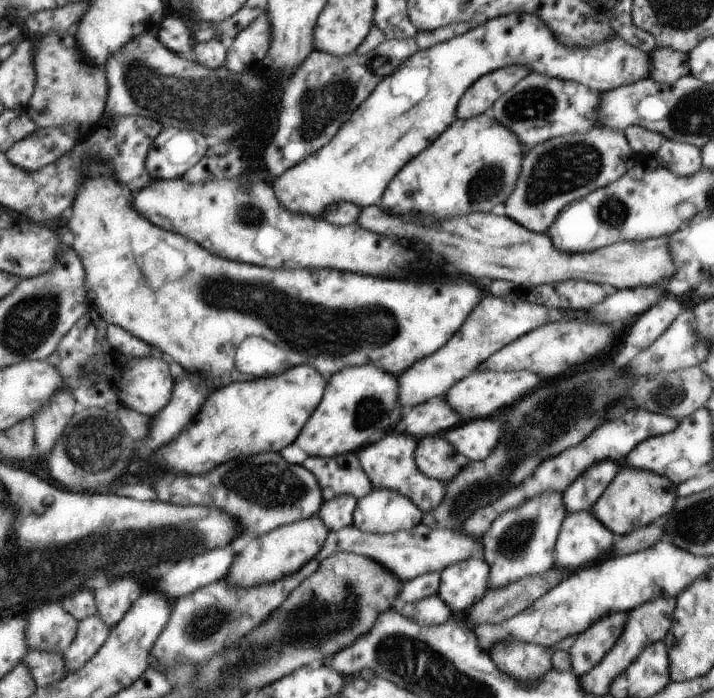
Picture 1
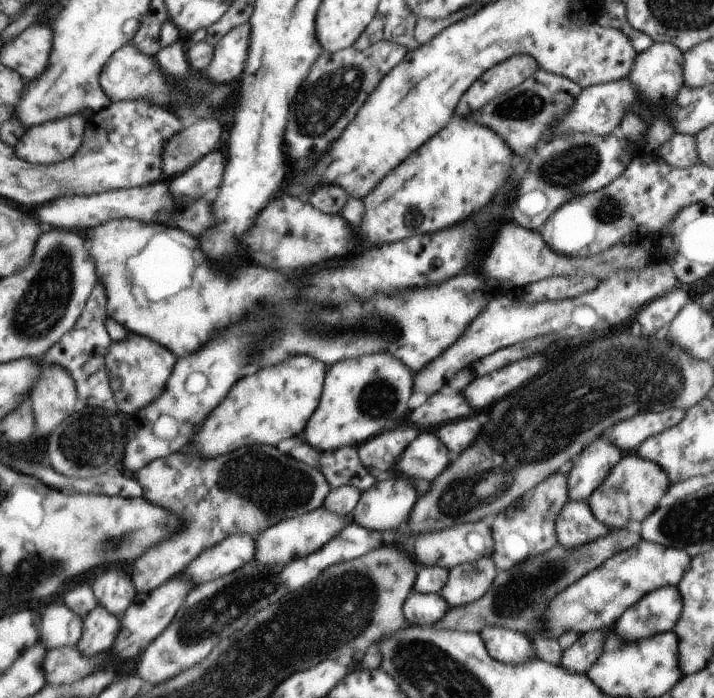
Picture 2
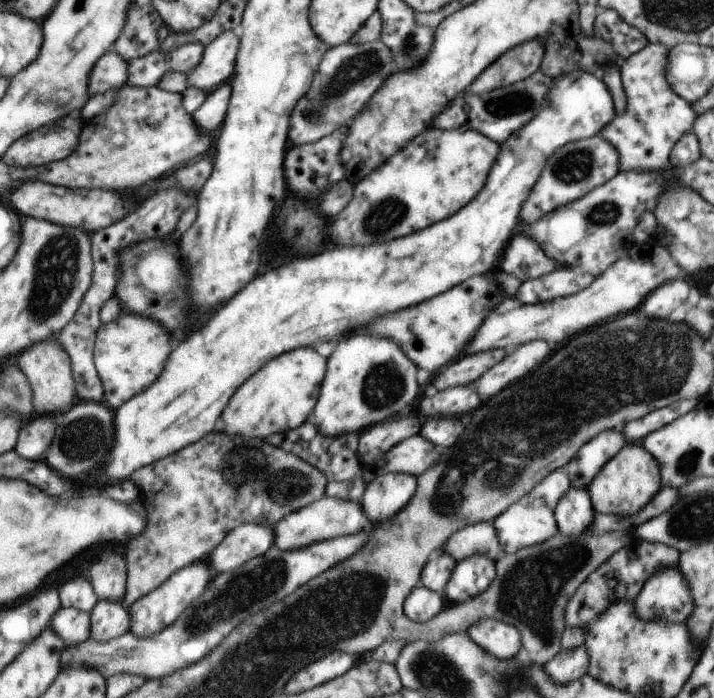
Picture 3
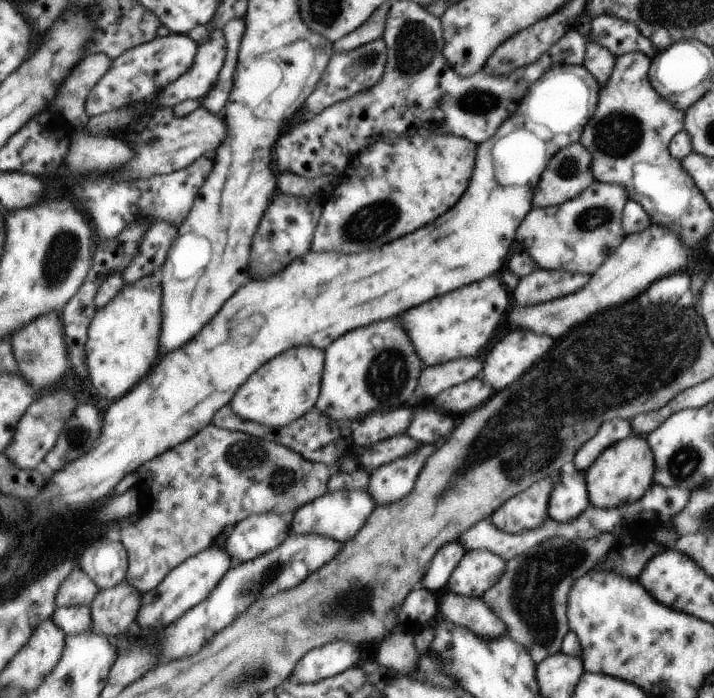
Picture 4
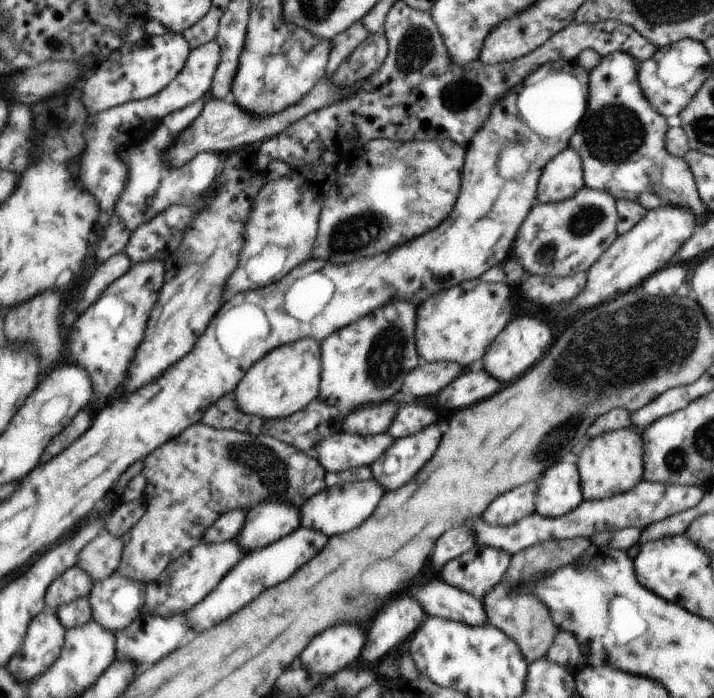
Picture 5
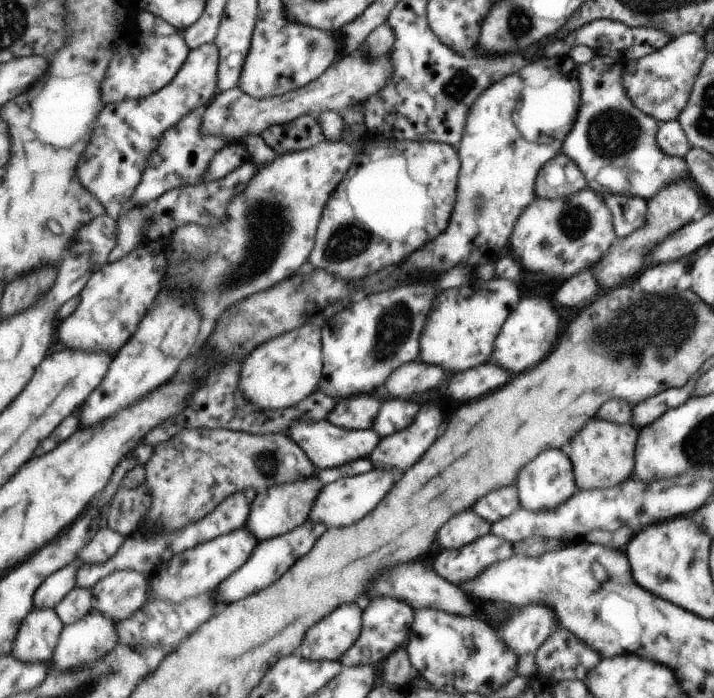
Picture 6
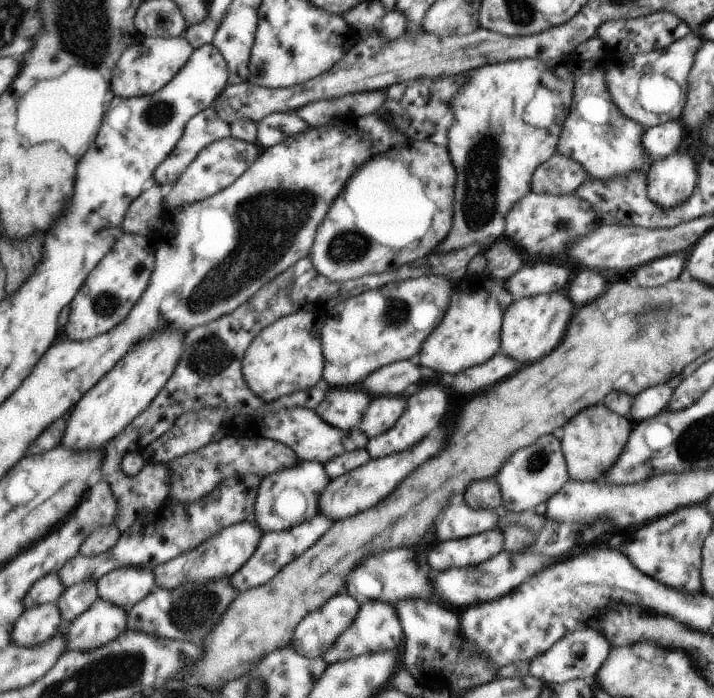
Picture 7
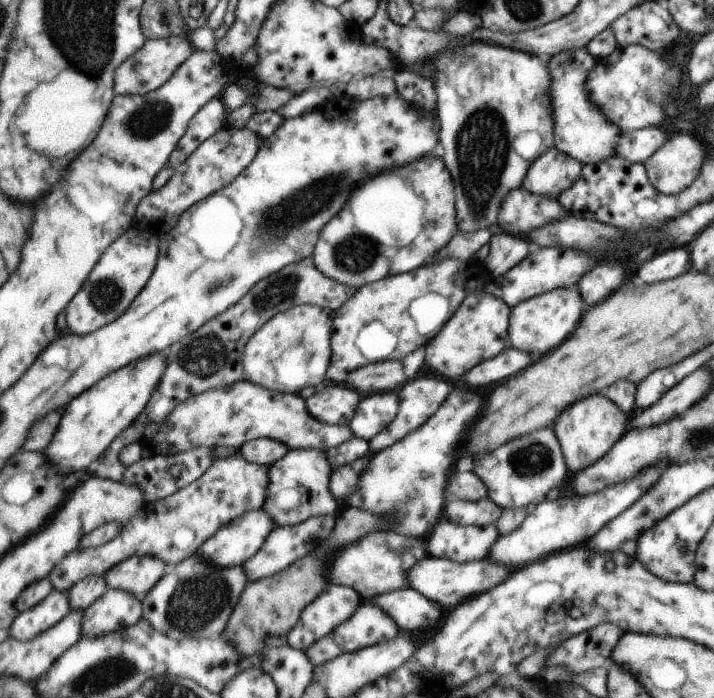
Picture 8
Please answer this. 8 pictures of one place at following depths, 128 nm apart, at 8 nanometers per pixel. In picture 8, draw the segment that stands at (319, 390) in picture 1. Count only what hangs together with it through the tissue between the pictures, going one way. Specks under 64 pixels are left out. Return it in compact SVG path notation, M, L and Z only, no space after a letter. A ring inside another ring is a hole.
M302 304L277 314L248 342L244 354L244 374L253 384L278 393L299 395L305 388L323 384L325 368L329 364L329 328L332 328L331 316L334 311L325 312L320 306Z

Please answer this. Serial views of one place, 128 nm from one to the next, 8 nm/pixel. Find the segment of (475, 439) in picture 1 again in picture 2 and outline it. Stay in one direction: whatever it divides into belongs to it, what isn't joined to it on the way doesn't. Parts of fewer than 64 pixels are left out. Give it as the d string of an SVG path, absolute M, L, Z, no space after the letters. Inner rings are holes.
M477 412L477 414L469 416L469 418L440 424L439 427L433 428L432 431L447 450L457 454L457 452L465 450L471 444L471 440L475 438L475 434L479 432L483 422L485 422L485 414Z

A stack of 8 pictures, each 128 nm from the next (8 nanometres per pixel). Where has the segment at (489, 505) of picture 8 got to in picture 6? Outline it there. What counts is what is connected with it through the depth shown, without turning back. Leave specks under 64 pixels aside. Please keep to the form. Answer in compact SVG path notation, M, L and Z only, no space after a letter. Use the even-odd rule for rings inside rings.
M465 510L465 514L457 514L457 518L449 518L449 522L441 526L441 534L437 534L439 551L459 550L485 536L490 529L489 522L475 516L473 510Z

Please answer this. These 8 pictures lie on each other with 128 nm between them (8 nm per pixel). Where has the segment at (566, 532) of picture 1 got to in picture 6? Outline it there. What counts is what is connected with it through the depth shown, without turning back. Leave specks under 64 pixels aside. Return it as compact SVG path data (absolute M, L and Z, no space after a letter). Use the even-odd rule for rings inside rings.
M561 449L545 450L541 458L533 458L525 470L521 470L521 478L517 478L517 495L519 496L519 508L528 511L545 512L545 510L555 510L567 502L572 494L576 493L576 484L573 484L573 474L567 456L561 454Z

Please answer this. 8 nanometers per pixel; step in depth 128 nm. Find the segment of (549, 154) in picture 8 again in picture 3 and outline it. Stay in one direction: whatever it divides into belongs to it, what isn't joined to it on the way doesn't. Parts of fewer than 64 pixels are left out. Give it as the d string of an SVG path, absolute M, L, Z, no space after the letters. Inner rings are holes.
M593 135L561 145L545 160L540 178L536 179L536 184L532 186L527 200L520 210L522 228L533 224L541 216L559 209L565 203L583 197L589 190L603 185L619 172L620 155L617 154L617 148L611 142L605 142L605 138L601 138L601 136Z

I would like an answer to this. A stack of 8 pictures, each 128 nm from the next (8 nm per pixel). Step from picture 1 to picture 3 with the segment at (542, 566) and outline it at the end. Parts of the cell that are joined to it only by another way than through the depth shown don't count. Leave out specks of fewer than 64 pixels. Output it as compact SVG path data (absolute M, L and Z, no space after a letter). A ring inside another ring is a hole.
M564 468L555 469L544 477L531 492L525 494L491 522L503 555L515 554L517 550L543 545L545 541L555 536L559 529L555 521L556 506L561 497L568 492L570 485L567 471Z

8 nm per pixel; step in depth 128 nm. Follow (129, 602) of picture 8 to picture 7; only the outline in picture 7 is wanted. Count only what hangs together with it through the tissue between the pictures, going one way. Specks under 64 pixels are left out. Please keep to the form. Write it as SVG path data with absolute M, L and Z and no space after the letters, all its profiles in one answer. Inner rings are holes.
M97 599L94 606L71 621L66 632L67 652L97 650L128 629L128 609Z

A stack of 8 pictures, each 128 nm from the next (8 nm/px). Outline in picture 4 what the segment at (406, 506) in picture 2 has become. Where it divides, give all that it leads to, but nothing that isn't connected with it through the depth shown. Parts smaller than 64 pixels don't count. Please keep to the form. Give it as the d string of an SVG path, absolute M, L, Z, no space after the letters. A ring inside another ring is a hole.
M419 444L417 454L409 454L409 458L389 462L370 472L366 490L376 504L387 504L403 498L411 492L413 482L423 466L423 462L433 454L431 444Z

